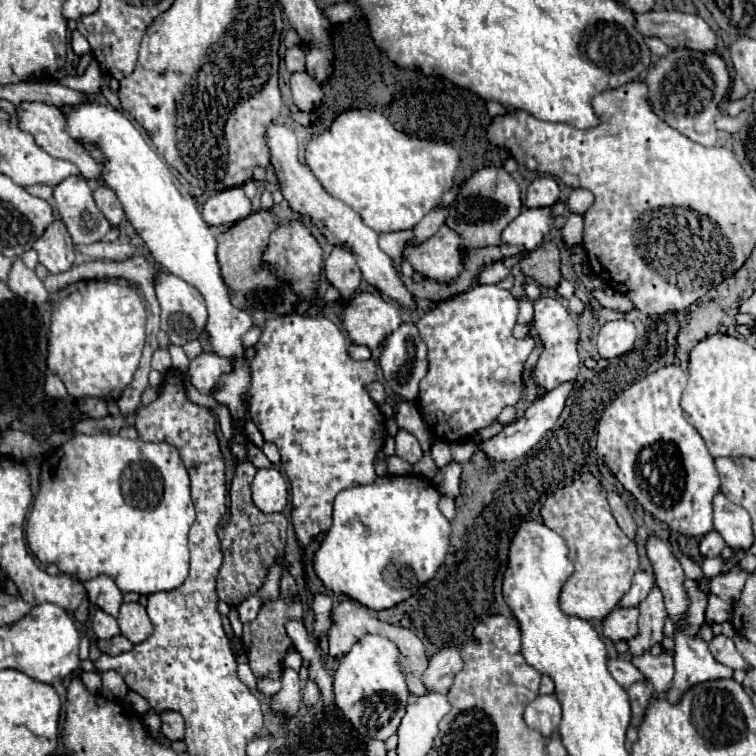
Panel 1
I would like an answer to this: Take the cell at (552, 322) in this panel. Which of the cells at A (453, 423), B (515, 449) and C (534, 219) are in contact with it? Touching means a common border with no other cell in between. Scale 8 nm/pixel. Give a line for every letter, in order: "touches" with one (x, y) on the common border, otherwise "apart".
A: touches (532, 340)
B: touches (559, 385)
C: apart

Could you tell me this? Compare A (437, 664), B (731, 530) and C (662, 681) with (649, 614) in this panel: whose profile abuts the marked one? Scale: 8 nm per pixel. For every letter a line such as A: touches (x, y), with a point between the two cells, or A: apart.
A: apart
B: apart
C: touches (639, 655)

